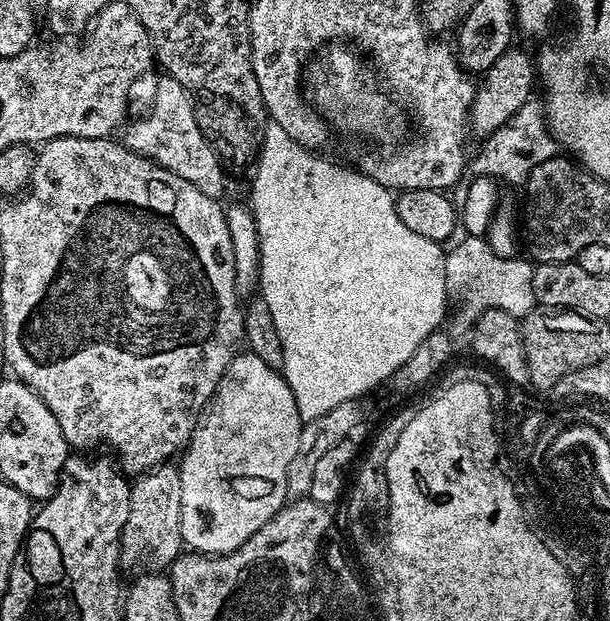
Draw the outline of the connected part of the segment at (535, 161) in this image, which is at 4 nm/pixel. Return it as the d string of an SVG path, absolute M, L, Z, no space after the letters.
M537 99L523 103L523 107L519 107L516 115L507 119L507 123L503 123L503 127L499 127L484 138L482 145L485 146L482 147L481 154L471 161L472 176L489 176L493 179L503 177L509 184L517 187L524 186L529 173L535 167L539 167L539 163L556 157L559 153L557 140L550 135L545 124L542 102Z

